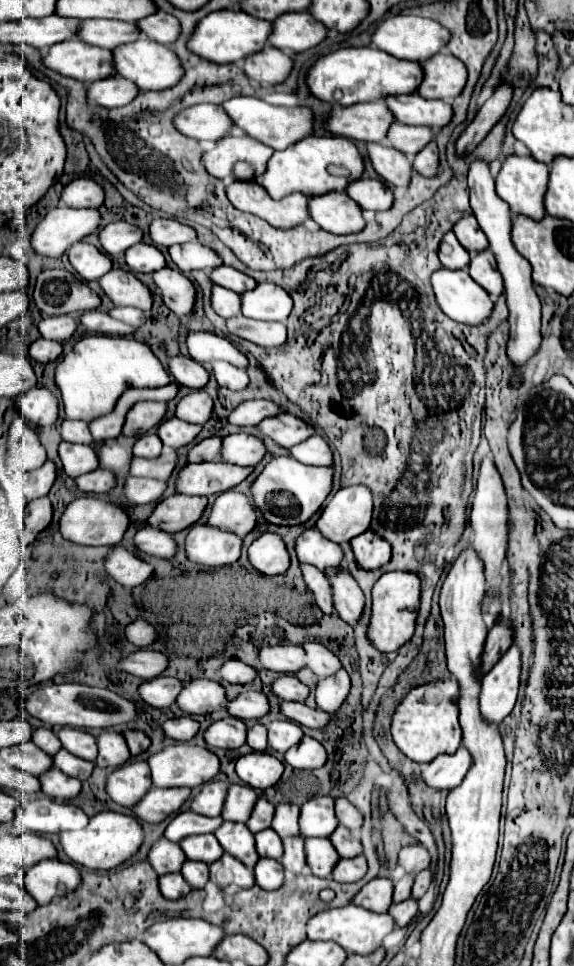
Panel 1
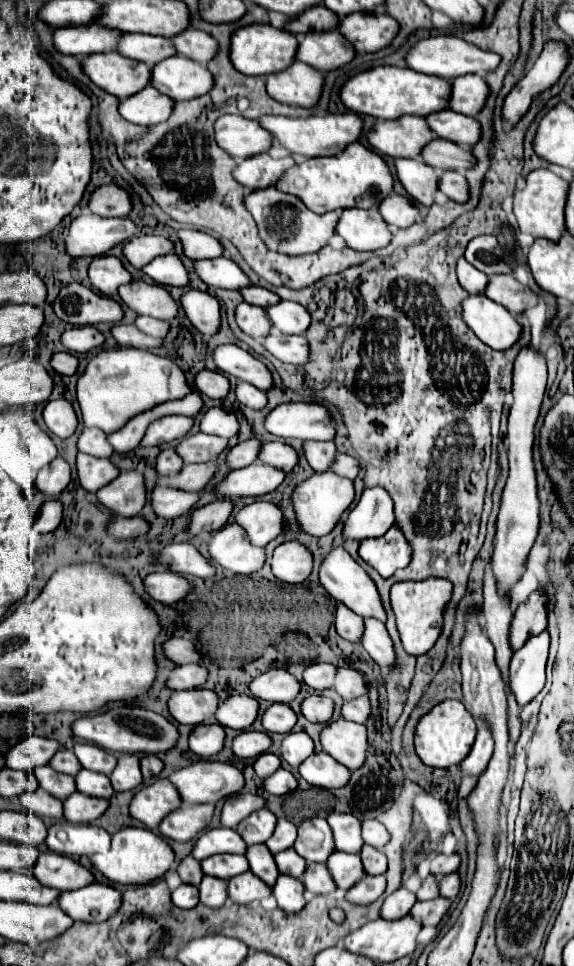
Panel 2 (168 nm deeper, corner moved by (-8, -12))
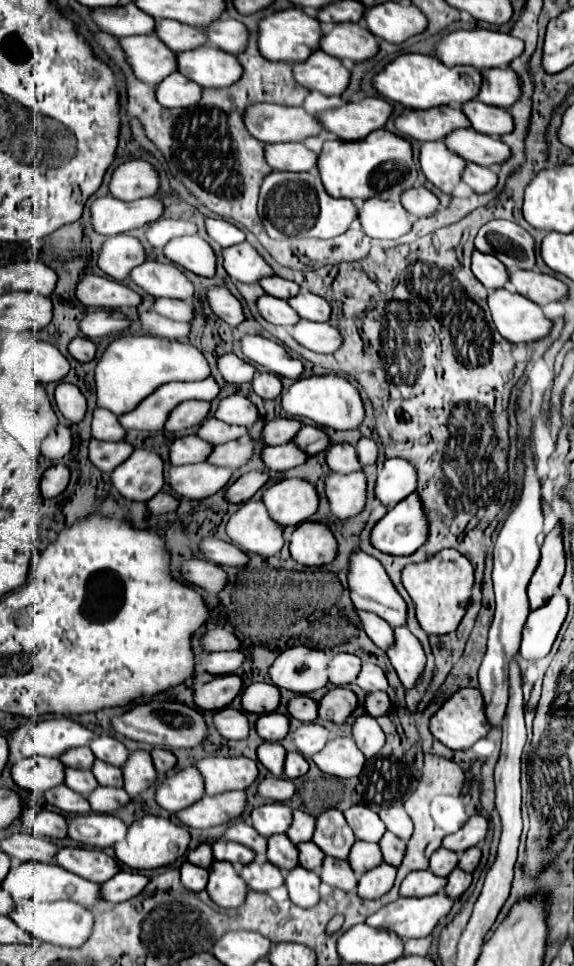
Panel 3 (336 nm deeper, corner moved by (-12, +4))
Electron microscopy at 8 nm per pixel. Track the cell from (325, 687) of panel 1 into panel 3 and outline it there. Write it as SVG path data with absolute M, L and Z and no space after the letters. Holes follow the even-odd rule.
M367 692L365 696L365 702L363 702L365 710L369 716L373 718L379 718L383 714L387 714L389 710L389 698L387 698L387 692Z

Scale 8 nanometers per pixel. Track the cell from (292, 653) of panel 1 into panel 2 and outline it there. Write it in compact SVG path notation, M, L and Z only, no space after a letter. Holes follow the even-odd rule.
M311 664L303 672L303 682L313 690L323 692L335 686L335 672L337 672L337 666L333 664Z

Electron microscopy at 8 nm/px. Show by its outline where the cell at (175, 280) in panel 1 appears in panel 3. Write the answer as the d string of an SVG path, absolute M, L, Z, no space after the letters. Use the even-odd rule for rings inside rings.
M209 286L207 288L207 304L209 304L211 312L217 318L221 318L223 322L227 322L229 326L237 326L245 320L239 300L225 286Z

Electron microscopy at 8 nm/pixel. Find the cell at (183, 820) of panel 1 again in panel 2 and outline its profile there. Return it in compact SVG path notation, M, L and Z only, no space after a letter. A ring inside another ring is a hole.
M215 828L215 830L207 830L199 836L193 856L195 856L195 860L201 862L215 854L245 854L245 850L247 850L247 844L235 830Z

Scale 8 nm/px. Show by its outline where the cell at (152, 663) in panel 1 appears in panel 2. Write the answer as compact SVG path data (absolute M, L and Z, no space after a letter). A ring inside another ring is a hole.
M187 664L187 666L177 666L167 680L167 686L173 690L193 690L199 688L207 682L209 670L201 664Z

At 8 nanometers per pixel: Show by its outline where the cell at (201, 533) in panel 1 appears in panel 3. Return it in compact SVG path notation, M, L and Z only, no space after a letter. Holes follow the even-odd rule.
M247 500L227 522L227 536L231 542L251 554L269 558L283 546L283 528L279 528L259 500Z

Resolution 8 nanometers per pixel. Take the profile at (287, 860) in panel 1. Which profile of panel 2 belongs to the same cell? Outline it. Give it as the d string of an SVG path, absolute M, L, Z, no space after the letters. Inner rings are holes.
M309 864L307 872L303 874L303 884L315 894L331 894L335 890L335 882L331 880L325 864Z

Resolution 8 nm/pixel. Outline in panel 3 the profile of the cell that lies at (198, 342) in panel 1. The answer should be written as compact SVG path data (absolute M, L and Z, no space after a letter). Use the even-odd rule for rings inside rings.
M251 334L243 336L241 352L245 360L255 362L263 366L267 372L273 372L277 376L299 378L299 374L303 372L303 364L297 358L291 358L281 344L263 336L251 336Z

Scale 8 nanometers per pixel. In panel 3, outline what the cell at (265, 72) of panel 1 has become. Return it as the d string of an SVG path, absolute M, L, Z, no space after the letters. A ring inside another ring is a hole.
M315 50L307 60L291 64L293 78L307 90L317 90L325 96L341 96L341 92L349 84L349 70L343 68L343 64L323 54L321 50Z

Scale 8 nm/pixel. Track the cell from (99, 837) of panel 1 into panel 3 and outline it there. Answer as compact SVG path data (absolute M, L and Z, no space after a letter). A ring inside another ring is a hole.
M143 816L139 820L135 820L129 830L127 836L123 840L119 840L113 848L115 848L115 858L133 870L151 870L151 868L161 868L167 866L171 862L175 862L179 856L185 854L187 846L189 846L189 832L187 828L175 826L171 820L167 818L159 818L159 816Z

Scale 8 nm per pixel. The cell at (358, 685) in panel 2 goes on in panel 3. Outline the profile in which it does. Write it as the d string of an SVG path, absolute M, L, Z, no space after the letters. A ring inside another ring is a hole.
M363 664L355 684L361 686L365 692L369 692L369 690L387 690L385 672L375 664Z

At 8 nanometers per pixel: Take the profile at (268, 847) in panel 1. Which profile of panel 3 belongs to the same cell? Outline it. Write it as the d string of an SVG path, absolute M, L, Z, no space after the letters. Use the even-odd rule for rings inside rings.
M301 842L297 844L297 850L299 850L299 864L307 870L313 870L317 872L319 870L319 864L323 860L323 852L319 852L319 848L315 848L315 844L311 842Z

